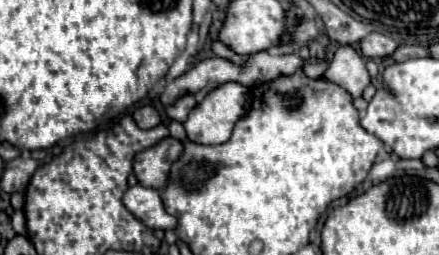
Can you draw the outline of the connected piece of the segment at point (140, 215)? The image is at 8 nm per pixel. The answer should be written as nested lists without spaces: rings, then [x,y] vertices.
[[[143,185],[129,187],[123,195],[123,205],[135,219],[145,223],[149,229],[165,231],[165,229],[175,229],[177,225],[177,219],[165,211],[163,201],[155,189]]]

